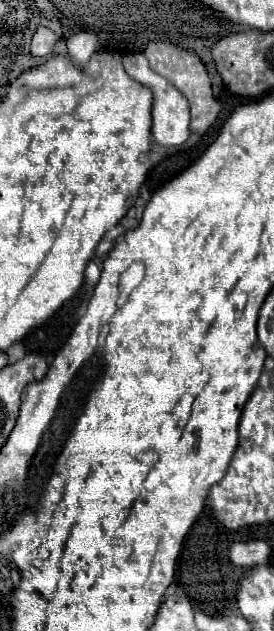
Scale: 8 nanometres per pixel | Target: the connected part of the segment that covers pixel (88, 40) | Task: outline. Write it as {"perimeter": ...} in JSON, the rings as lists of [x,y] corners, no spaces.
{"perimeter":[[[80,32],[80,34],[74,34],[70,40],[68,40],[68,54],[70,58],[78,64],[78,66],[86,66],[90,56],[100,48],[100,42],[94,34],[90,32]]]}

